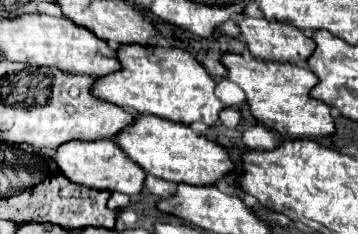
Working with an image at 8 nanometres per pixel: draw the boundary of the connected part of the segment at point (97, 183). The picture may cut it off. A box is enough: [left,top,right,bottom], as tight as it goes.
[56,140,146,194]

